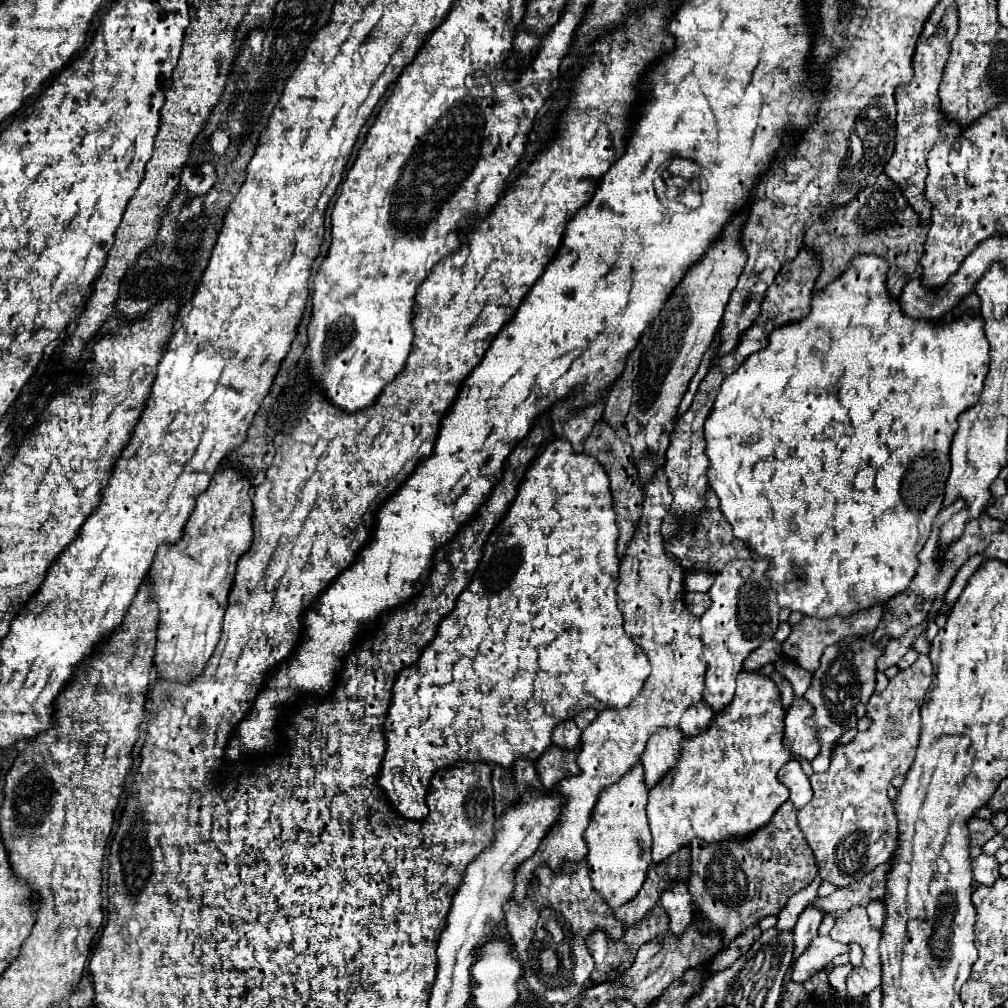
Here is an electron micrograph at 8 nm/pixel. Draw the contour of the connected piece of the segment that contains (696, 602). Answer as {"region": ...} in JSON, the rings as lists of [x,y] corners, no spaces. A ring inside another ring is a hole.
{"region":[[[686,593],[686,607],[690,607],[690,611],[694,611],[696,617],[702,617],[710,603],[712,601],[708,593]]]}

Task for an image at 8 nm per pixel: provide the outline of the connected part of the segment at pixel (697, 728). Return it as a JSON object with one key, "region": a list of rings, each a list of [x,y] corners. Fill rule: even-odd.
{"region":[[[698,701],[686,709],[686,713],[680,719],[680,727],[686,737],[698,735],[702,729],[708,727],[714,711],[706,705],[706,701]]]}

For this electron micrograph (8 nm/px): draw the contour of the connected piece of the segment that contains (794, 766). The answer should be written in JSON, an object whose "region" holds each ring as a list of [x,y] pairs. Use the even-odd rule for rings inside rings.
{"region":[[[792,759],[790,763],[786,763],[786,767],[782,767],[782,771],[778,773],[778,779],[790,789],[790,801],[796,805],[796,809],[802,809],[812,799],[810,779],[806,777],[798,761]]]}

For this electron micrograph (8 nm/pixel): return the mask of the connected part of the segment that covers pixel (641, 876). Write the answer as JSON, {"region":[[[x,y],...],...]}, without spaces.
{"region":[[[638,761],[618,783],[600,793],[598,803],[592,809],[590,825],[584,835],[588,845],[588,867],[594,889],[606,899],[610,909],[618,909],[634,899],[646,879],[648,865],[652,863],[652,837],[646,805],[648,787],[644,783],[644,767]]]}

